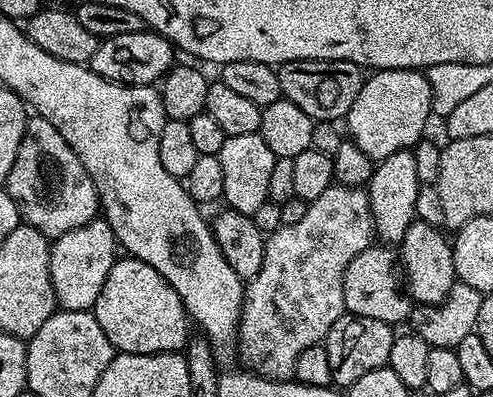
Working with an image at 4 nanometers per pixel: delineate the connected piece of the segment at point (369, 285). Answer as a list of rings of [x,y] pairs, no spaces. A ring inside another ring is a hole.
[[[371,245],[352,257],[344,273],[344,301],[349,314],[370,317],[391,325],[405,324],[409,320],[412,300],[406,293],[399,256],[390,251],[393,250],[386,245]]]

